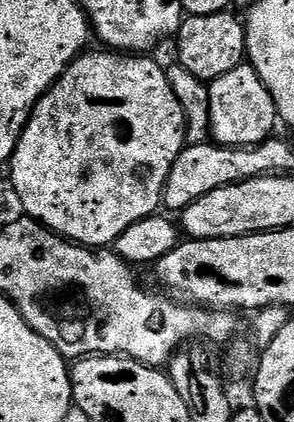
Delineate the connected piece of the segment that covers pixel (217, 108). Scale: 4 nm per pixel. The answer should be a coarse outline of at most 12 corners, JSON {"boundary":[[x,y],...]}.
{"boundary":[[250,65],[208,83],[211,138],[257,147],[278,127]]}

